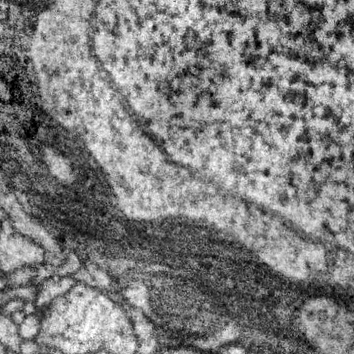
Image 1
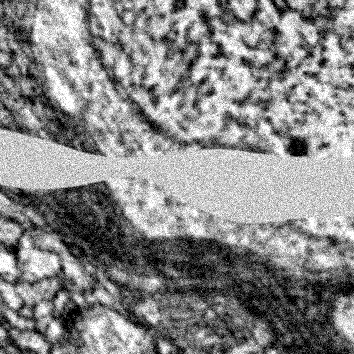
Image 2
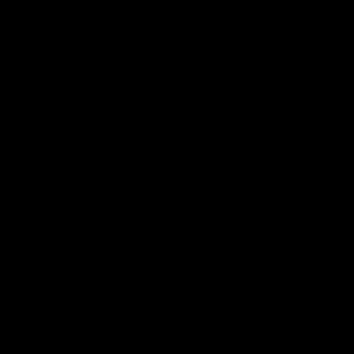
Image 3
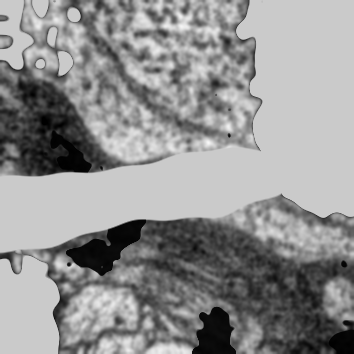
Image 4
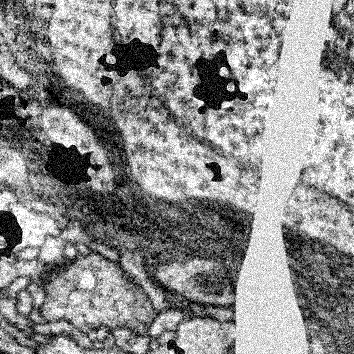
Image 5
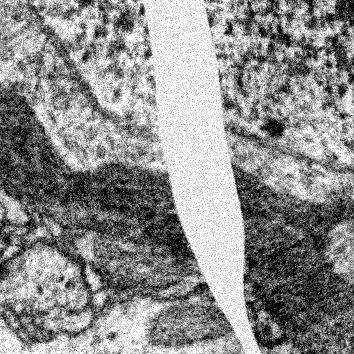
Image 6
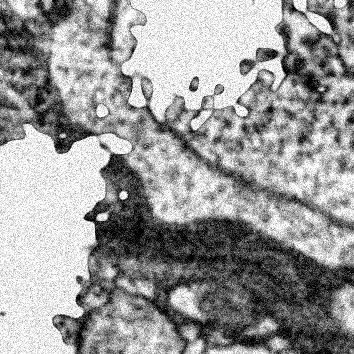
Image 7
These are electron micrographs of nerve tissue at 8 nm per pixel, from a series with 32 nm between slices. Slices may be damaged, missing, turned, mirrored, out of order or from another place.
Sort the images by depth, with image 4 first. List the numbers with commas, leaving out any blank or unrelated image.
4, 2, 6, 1, 7, 5

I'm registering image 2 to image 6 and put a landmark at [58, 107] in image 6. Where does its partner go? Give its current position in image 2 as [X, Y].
[128, 146]

